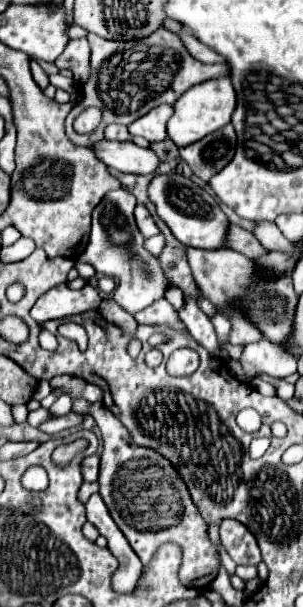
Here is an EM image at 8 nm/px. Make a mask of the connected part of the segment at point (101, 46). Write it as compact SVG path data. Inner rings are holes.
M159 29L155 35L149 35L147 39L135 39L135 41L109 41L101 39L93 33L89 33L89 45L91 45L91 79L83 85L83 101L71 113L67 115L67 135L71 141L83 147L97 145L99 139L103 139L103 127L111 123L129 125L135 119L147 115L153 107L161 103L175 103L179 95L183 95L189 87L199 85L209 79L219 79L231 75L229 67L225 63L201 63L197 61L187 47L183 45L181 37L169 29ZM89 107L99 107L103 111L103 121L99 129L91 135L79 135L73 129L73 121L79 113L83 113Z

